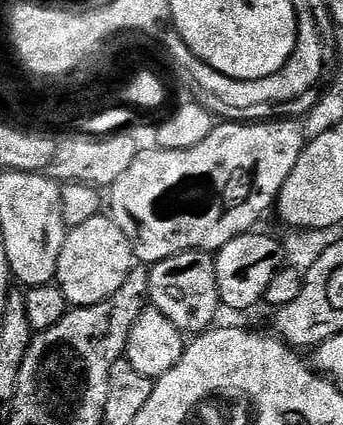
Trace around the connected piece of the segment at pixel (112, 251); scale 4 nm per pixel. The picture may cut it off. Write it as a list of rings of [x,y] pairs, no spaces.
[[[99,214],[67,231],[64,250],[60,250],[56,283],[66,296],[67,305],[92,306],[116,294],[135,264],[134,250],[124,230],[109,215]]]

